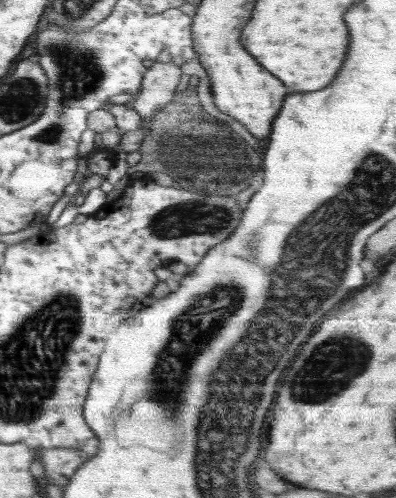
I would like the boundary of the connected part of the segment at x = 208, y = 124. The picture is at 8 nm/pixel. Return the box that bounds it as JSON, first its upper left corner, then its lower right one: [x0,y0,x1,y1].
[127,75,268,197]

